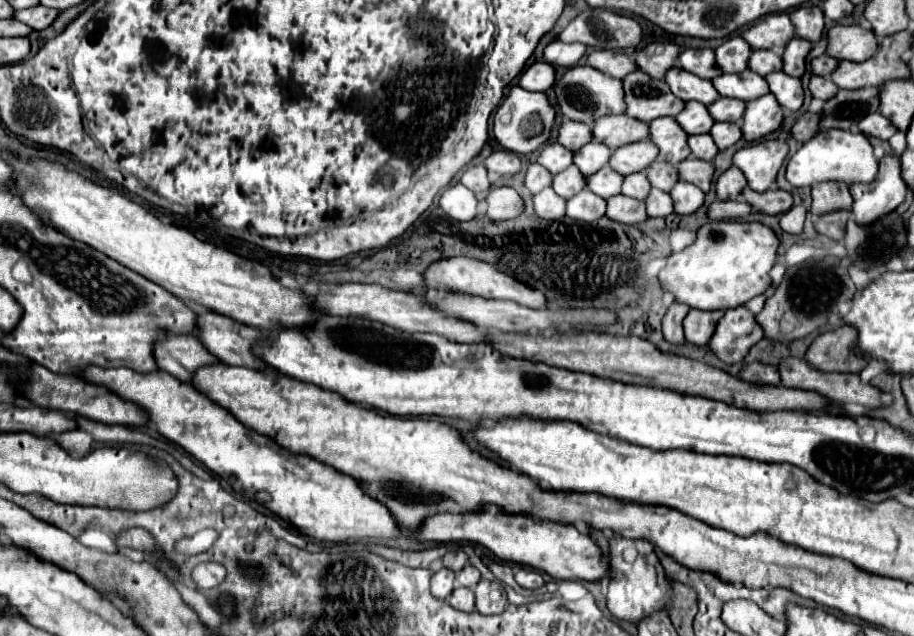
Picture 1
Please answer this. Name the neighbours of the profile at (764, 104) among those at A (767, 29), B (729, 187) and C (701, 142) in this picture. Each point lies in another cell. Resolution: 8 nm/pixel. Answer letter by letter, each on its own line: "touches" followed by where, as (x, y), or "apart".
A: apart
B: apart
C: apart

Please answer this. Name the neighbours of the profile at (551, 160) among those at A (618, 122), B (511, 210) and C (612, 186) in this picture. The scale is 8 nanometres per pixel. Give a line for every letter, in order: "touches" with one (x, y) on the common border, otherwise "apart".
A: apart
B: apart
C: apart

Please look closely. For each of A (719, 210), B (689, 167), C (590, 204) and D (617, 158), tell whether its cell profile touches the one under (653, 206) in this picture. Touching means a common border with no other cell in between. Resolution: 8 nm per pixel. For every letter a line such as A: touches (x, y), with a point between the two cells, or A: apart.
A: apart
B: apart
C: apart
D: apart

